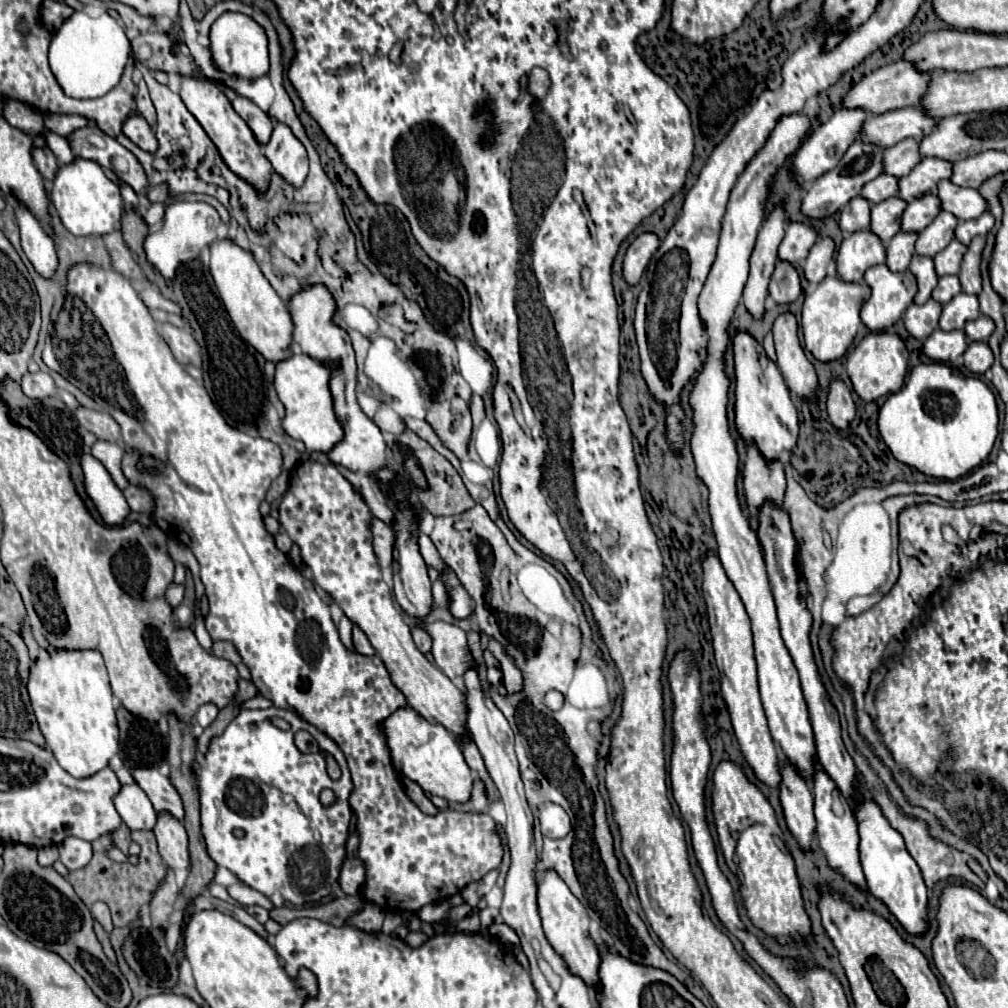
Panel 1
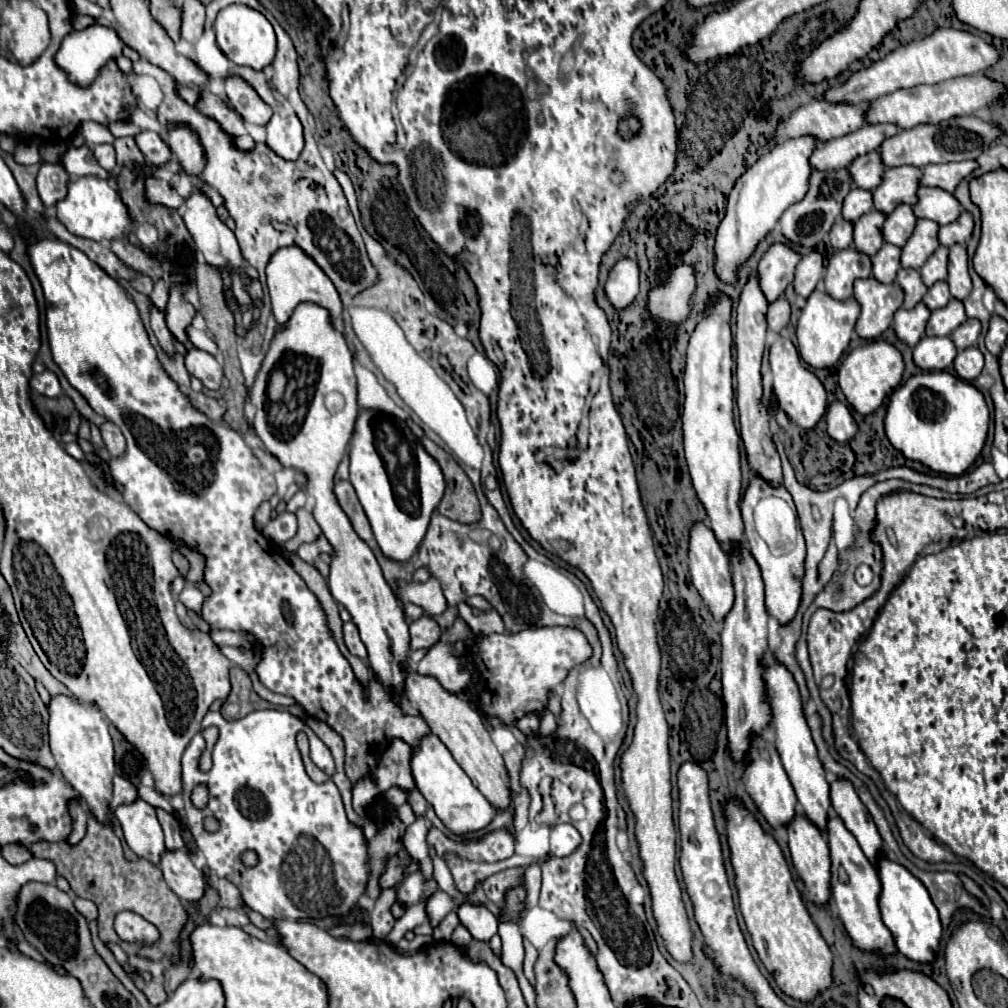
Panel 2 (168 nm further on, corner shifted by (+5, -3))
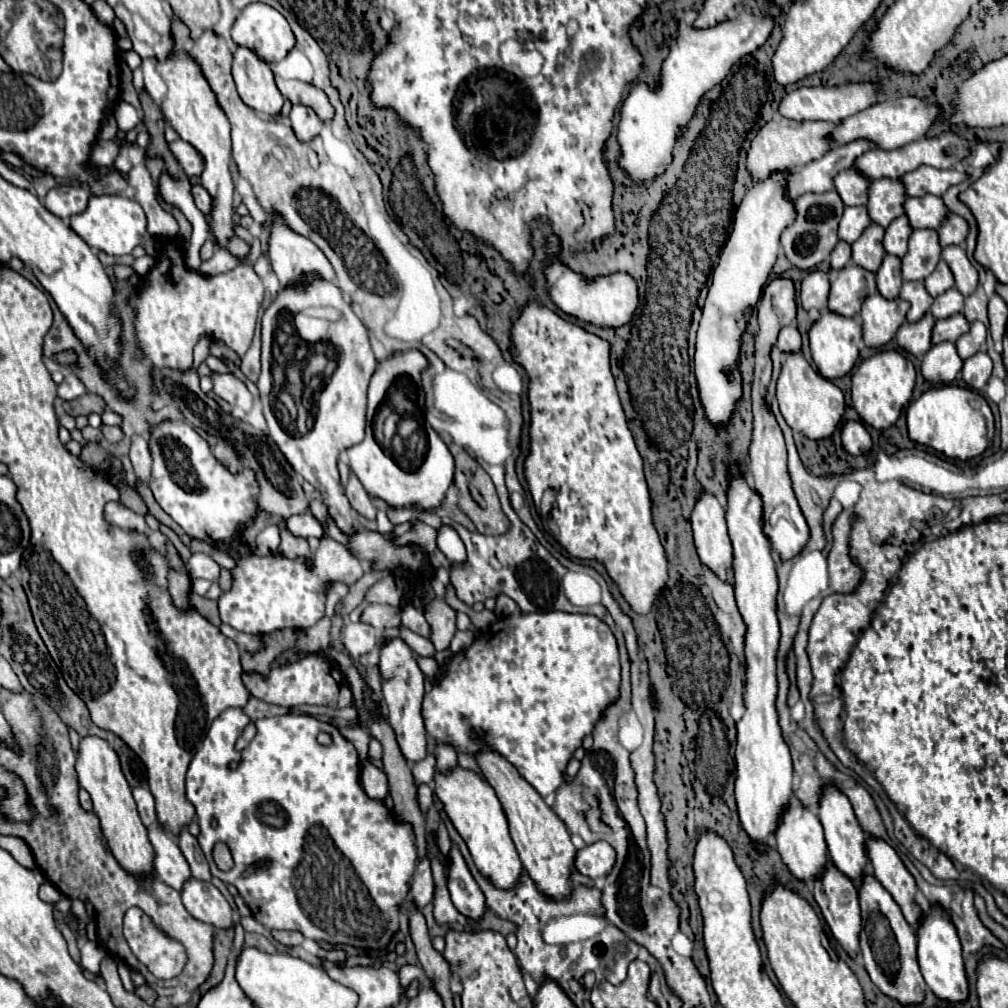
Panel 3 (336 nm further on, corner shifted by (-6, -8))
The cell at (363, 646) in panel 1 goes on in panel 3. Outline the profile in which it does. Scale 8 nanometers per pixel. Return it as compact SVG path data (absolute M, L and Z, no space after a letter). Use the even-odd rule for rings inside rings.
M357 621L357 623L347 623L341 627L341 643L349 651L353 659L357 659L363 653L369 653L377 645L377 633L375 627L369 623Z

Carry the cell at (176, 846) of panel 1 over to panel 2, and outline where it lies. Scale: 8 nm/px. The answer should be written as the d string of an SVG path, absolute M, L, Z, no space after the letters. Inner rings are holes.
M164 850L160 858L164 880L184 902L200 900L204 894L202 870L198 870L186 850Z

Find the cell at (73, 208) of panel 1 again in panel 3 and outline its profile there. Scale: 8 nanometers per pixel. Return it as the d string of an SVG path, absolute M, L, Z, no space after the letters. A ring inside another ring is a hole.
M99 195L91 197L87 209L79 215L71 217L71 229L95 249L105 251L107 255L127 255L137 245L141 245L143 235L147 231L147 217L141 205L125 195Z

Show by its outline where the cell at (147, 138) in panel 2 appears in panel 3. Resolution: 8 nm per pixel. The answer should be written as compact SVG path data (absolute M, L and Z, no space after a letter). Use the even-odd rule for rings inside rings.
M179 139L173 141L169 147L189 177L199 177L203 173L203 157L199 155L199 151L195 151L195 147L191 147L191 143Z

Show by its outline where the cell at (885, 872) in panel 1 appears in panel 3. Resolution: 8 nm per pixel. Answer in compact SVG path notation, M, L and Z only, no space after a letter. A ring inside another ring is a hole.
M931 909L931 913L923 917L923 923L917 931L917 941L919 965L929 989L943 1001L965 1003L969 999L969 983L965 975L965 963L961 957L961 943L949 915L941 909Z

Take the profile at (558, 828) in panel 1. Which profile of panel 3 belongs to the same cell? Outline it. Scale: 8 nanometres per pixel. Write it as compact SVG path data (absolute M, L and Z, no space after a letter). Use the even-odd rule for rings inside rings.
M597 841L577 851L575 869L591 879L601 879L611 873L611 867L615 865L615 857L617 857L615 849L609 843Z

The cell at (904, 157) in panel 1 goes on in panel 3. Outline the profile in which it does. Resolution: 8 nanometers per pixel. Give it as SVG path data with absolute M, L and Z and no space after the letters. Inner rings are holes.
M853 169L841 171L833 179L833 189L839 191L839 197L843 199L845 207L865 205L867 203L867 185L869 185L869 179L855 173Z

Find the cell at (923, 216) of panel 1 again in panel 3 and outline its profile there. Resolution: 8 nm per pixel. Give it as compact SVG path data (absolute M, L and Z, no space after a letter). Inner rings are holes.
M901 215L899 219L895 219L887 229L885 229L885 237L883 237L883 247L885 253L889 255L897 255L903 257L907 253L907 239L911 235L911 227L905 215Z

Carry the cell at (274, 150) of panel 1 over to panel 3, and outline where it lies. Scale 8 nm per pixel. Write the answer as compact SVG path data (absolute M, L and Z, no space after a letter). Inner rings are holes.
M293 105L291 113L289 113L289 121L291 121L291 127L293 127L297 139L301 139L301 141L313 139L323 129L323 121L307 105Z

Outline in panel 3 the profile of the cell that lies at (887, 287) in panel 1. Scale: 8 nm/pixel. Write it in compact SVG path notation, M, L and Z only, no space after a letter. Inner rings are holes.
M879 293L863 301L861 307L861 327L863 341L867 347L883 347L893 339L897 329L905 323L905 313L909 303L903 299L887 301Z

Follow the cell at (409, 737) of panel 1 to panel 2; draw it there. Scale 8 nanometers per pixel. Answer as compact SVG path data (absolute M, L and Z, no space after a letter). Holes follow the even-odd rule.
M424 734L418 746L412 746L410 768L412 768L416 788L432 804L436 816L440 816L440 820L454 834L476 832L492 820L494 812L492 812L492 806L488 806L488 800L480 794L480 790L476 790L476 786L470 782L466 772L452 758L450 750L434 734Z

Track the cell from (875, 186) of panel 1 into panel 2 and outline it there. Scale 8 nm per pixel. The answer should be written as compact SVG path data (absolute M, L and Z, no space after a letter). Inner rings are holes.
M852 188L848 192L848 198L844 198L844 208L842 208L842 216L850 222L856 222L862 214L874 210L872 206L872 192L870 190L860 190L860 188Z

